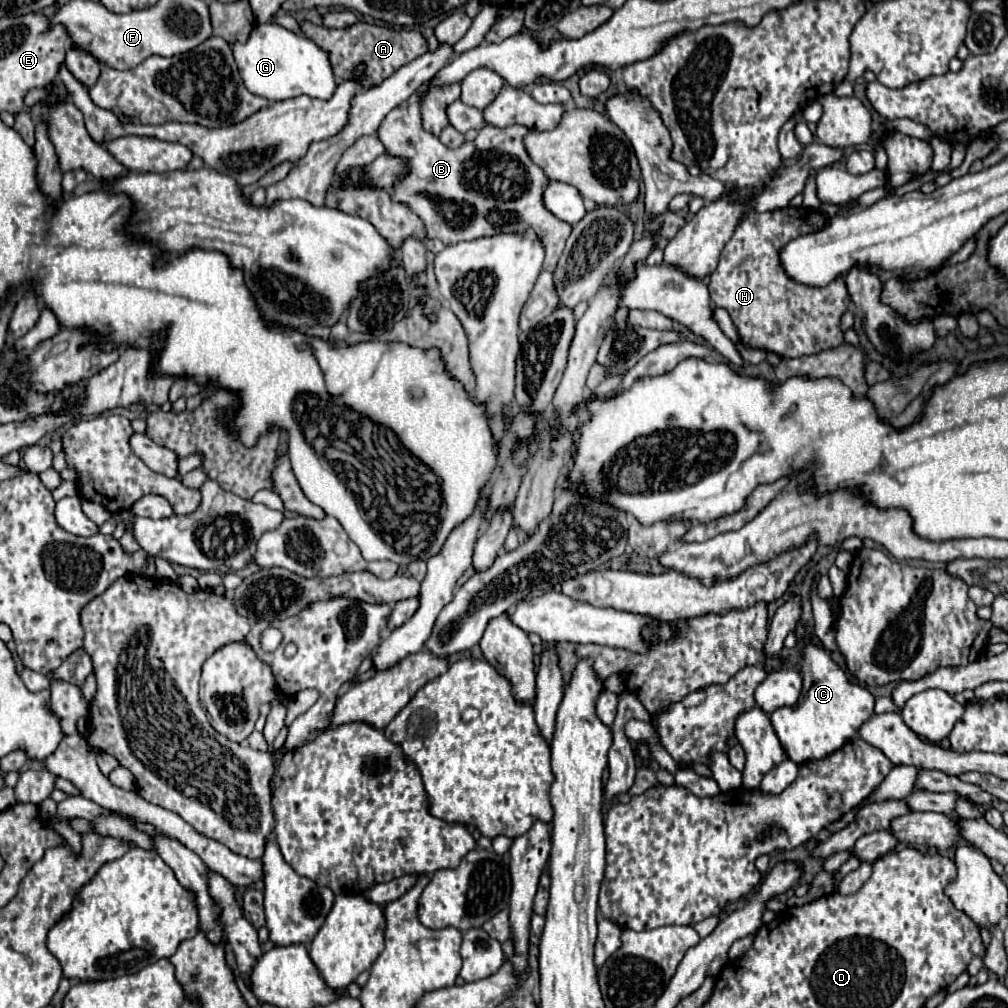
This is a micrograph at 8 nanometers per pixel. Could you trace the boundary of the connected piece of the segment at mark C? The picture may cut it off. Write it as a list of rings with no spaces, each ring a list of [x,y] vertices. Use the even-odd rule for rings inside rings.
[[[805,641],[801,701],[771,713],[771,723],[787,757],[795,763],[803,763],[823,759],[851,741],[859,727],[873,715],[873,705],[875,699],[865,687],[855,683],[821,647]]]

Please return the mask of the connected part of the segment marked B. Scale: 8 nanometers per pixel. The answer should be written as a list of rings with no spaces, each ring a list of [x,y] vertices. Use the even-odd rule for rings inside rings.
[[[427,83],[409,97],[409,107],[395,107],[377,129],[381,141],[389,147],[389,155],[405,157],[411,167],[409,175],[389,189],[391,197],[407,203],[411,211],[423,219],[427,237],[437,237],[445,245],[533,229],[545,249],[543,269],[555,271],[571,233],[571,225],[557,219],[543,205],[543,191],[549,179],[543,169],[531,161],[523,145],[523,137],[529,133],[529,127],[509,125],[499,129],[487,125],[479,131],[475,141],[449,149],[421,127],[419,103],[425,91]]]

